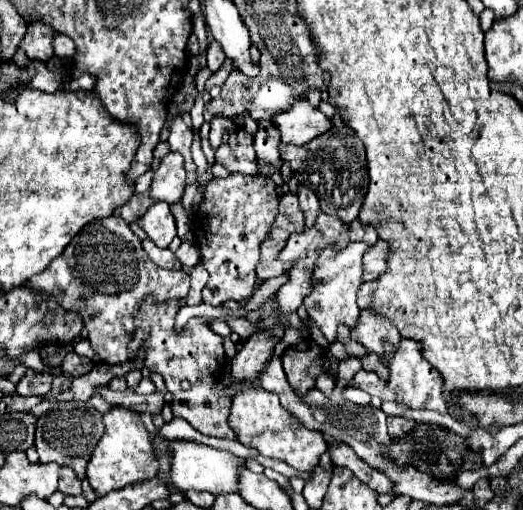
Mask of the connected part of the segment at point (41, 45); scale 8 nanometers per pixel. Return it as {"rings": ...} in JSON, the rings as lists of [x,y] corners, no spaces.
{"rings":[[[31,22],[19,48],[27,54],[27,58],[47,62],[53,56],[51,38],[53,38],[53,28],[51,26],[43,24],[43,22]]]}

